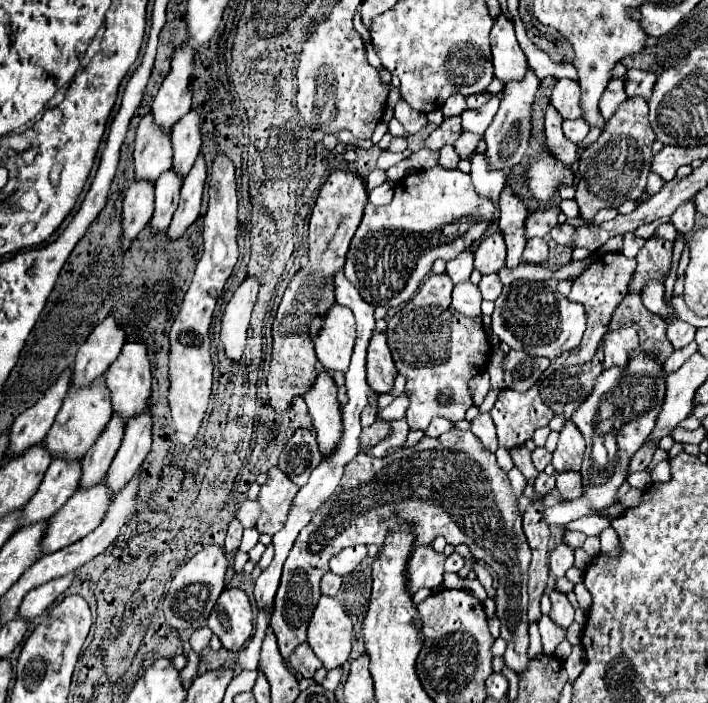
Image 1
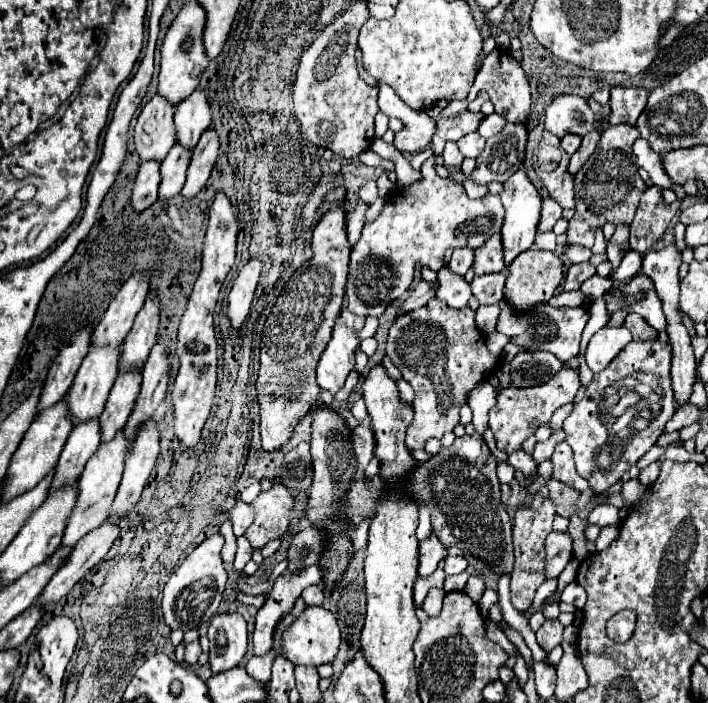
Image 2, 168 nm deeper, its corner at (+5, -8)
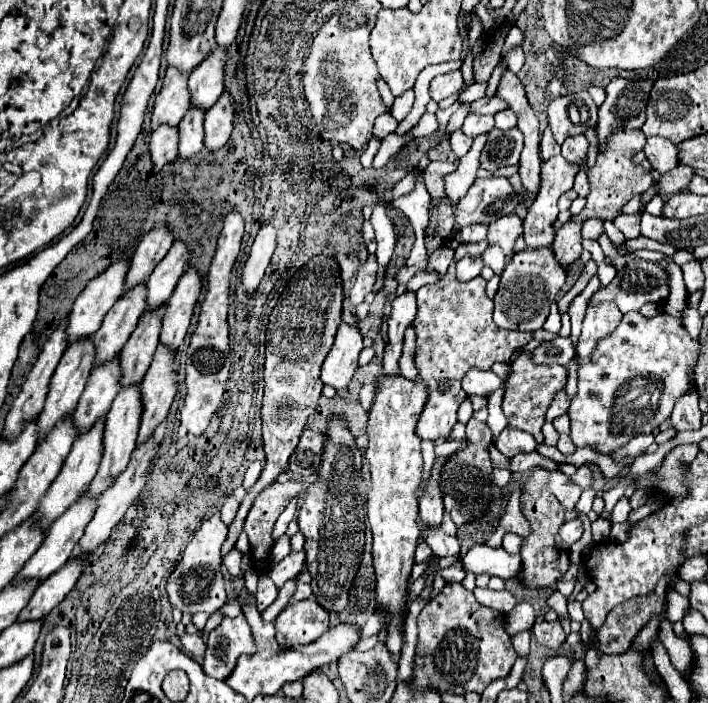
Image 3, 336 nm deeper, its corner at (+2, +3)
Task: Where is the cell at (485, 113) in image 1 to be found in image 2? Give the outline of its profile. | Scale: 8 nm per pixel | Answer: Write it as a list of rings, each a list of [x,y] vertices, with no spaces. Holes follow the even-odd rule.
[[[492,113],[486,119],[482,119],[482,123],[478,127],[478,133],[488,139],[488,137],[496,135],[498,131],[502,131],[504,125],[506,125],[506,119],[502,119],[502,115],[498,115],[498,113]]]

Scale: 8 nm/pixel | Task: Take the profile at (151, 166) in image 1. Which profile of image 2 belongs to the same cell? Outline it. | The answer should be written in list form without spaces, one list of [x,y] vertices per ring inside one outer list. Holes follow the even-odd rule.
[[[154,95],[138,115],[134,127],[134,143],[140,161],[164,161],[170,147],[176,143],[174,131],[174,105]]]

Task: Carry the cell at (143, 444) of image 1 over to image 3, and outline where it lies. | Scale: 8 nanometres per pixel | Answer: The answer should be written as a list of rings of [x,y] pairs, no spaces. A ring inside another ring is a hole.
[[[185,272],[179,278],[173,296],[165,304],[159,342],[167,346],[167,350],[173,354],[177,354],[179,346],[183,344],[199,292],[201,292],[201,282],[197,272]]]

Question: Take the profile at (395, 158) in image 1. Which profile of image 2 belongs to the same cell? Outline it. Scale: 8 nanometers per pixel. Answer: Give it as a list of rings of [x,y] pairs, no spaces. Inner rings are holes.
[[[371,180],[367,182],[358,193],[361,200],[371,205],[378,198],[378,190],[375,181]]]

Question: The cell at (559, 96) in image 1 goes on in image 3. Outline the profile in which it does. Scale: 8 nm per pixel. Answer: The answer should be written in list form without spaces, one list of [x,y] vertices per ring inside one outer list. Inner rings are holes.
[[[587,90],[555,98],[549,104],[549,128],[559,144],[567,136],[583,134],[589,126],[597,124],[597,106]]]

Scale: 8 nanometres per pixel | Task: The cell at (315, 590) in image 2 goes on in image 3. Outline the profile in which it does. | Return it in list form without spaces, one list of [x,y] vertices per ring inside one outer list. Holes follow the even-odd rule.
[[[303,572],[299,576],[295,600],[305,600],[305,598],[311,598],[311,596],[313,596],[313,592],[311,592],[311,576],[309,576],[309,572]]]

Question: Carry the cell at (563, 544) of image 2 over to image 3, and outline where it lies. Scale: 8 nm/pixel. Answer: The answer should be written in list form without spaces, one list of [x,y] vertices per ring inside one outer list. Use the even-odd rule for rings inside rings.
[[[571,520],[571,522],[565,522],[561,528],[559,528],[559,536],[561,540],[567,544],[567,546],[573,546],[583,534],[583,526],[581,526],[581,520]]]

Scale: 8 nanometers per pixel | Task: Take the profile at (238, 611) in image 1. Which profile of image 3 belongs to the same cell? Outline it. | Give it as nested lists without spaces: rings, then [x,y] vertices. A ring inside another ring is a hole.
[[[239,614],[237,618],[223,618],[223,622],[209,632],[203,670],[217,680],[225,680],[229,670],[235,668],[237,658],[253,652],[255,644],[245,616]]]

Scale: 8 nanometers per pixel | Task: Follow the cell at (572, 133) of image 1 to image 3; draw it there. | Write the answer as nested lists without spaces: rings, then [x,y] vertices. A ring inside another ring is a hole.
[[[577,134],[577,136],[569,136],[569,140],[563,142],[561,146],[561,154],[563,158],[567,158],[569,162],[579,162],[581,158],[587,156],[587,148],[589,148],[589,142],[583,134]]]

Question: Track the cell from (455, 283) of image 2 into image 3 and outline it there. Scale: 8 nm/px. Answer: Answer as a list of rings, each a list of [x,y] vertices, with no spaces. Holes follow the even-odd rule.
[[[461,258],[457,262],[455,274],[457,274],[459,282],[467,282],[467,280],[477,278],[481,274],[481,270],[483,270],[483,260],[481,258]]]

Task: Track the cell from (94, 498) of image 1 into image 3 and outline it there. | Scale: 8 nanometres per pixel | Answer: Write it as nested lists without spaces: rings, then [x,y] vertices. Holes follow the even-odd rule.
[[[139,386],[133,388],[123,388],[115,400],[113,406],[109,410],[109,414],[105,416],[105,430],[103,430],[103,458],[99,464],[99,470],[93,478],[93,482],[89,484],[87,492],[91,498],[99,498],[113,482],[115,478],[127,468],[129,460],[131,460],[131,452],[135,450],[135,440],[137,440],[137,428],[139,428],[139,418],[141,418],[141,398],[137,396]]]

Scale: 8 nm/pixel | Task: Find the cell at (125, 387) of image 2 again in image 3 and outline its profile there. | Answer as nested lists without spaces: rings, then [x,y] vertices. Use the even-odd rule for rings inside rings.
[[[161,312],[157,316],[143,316],[121,350],[121,386],[141,384],[149,364],[153,362],[153,354],[159,346],[159,330],[161,330]]]

